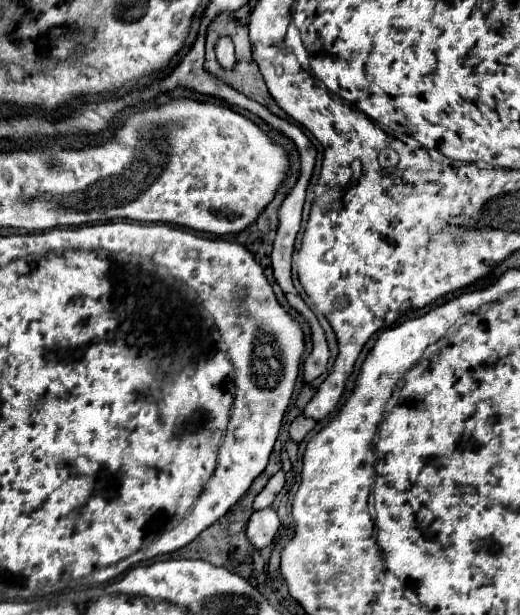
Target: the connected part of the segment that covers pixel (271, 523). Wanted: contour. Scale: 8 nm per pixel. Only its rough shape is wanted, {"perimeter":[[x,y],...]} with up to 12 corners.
{"perimeter":[[272,507],[252,513],[246,535],[256,549],[272,543],[280,519]]}

